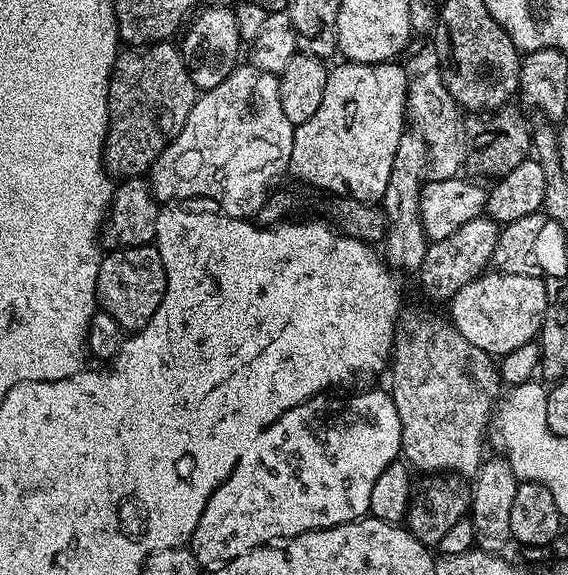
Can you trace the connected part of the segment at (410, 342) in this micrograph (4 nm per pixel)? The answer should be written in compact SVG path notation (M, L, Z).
M411 317L402 322L401 328L395 336L395 344L393 346L393 360L389 365L389 373L391 369L391 386L389 392L393 403L397 407L397 415L401 415L401 439L403 440L402 456L405 458L406 464L412 470L420 469L423 475L458 475L464 479L470 478L478 473L479 466L484 460L485 452L483 453L483 436L489 433L491 418L497 408L497 402L501 397L501 373L497 368L493 357L481 350L480 347L475 347L464 335L455 329L455 326L448 320L438 321L435 317Z

